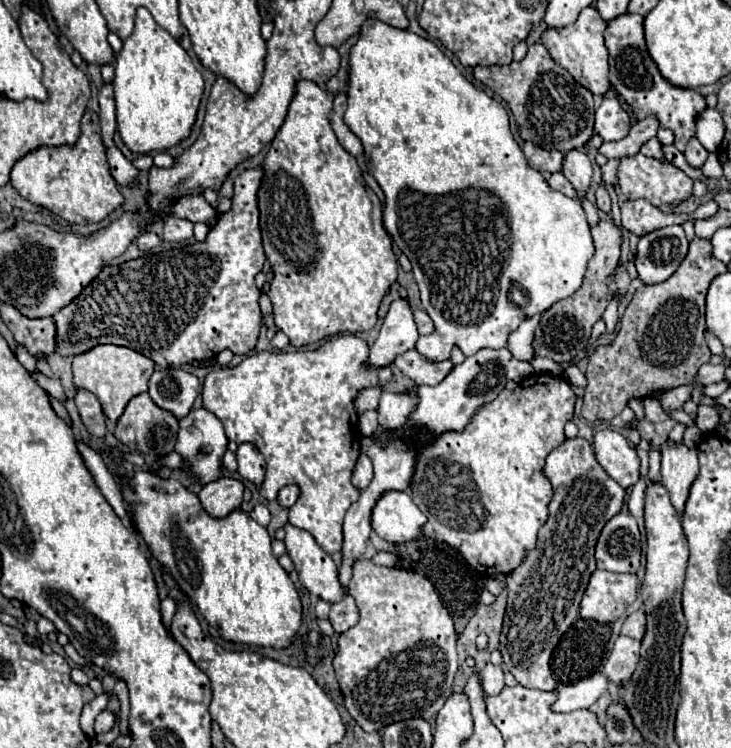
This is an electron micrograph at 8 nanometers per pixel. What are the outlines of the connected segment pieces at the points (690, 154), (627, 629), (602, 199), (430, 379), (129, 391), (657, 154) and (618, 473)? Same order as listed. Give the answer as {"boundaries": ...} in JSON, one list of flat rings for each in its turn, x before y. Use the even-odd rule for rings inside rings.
{"boundaries":[[[692,138,688,142,686,150,684,150,684,156,686,156,686,160,688,160,688,164,692,168,702,168,704,162,706,162,706,158,708,158,708,152,706,152,706,148,696,138]],[[644,608,636,610,634,614,630,614,622,626,622,634,624,636,630,636,634,640,642,640,644,634,646,634,646,614,644,614]],[[604,186,596,188,596,204,598,204,598,208,602,212,606,212,606,214,610,212,610,196,608,196,608,192,606,192]],[[422,360,422,384,440,384,450,372,452,372,454,364,450,360,438,362,438,364,430,364,428,360]],[[104,344,104,346,98,346,98,348,92,348,90,352,84,352,82,356,74,356,74,386,76,390,88,390,92,392,100,404,102,404,102,410,106,414,106,418,116,424,126,408,126,404,148,390,148,380,156,368,156,364,130,350,130,348,118,348,118,346,110,346,110,344]],[[650,138,650,140,640,148,640,152,642,152,644,156,652,156,652,158,668,164,668,160,664,158,664,152,662,152,662,144,660,144,656,138]],[[614,430,596,432,594,450,600,466,622,488,630,488,640,478,640,460,636,456,636,450,622,434]]]}

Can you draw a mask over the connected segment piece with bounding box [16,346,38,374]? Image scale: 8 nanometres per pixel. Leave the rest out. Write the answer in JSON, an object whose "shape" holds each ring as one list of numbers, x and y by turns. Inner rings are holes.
{"shape":[[18,346,18,352,16,352,16,358,18,358,18,362,30,372,30,374,36,374,38,372,38,368,36,368,36,360,22,348,22,346]]}

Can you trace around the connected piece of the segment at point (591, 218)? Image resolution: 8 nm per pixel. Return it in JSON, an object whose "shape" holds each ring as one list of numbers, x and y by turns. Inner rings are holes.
{"shape":[[582,196,582,198,578,198,580,200,580,204,582,204,582,208,584,208,584,212,586,212,586,218,588,218,588,222,590,222,590,226,594,226,594,224,598,224,598,208,596,208,596,204,592,204,586,196]]}

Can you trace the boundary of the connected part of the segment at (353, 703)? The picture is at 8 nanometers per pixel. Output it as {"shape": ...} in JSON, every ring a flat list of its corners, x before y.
{"shape":[[358,560,352,566,348,594,354,596,358,604,360,620,354,628,340,634,334,670,344,694,344,706,350,712,350,716,366,732,382,730,386,724,408,720,412,716,422,716,426,720,434,718,444,706,446,696,450,696,452,692,454,674,458,668,454,622,444,604,440,602,434,584,426,576,416,572,384,568,372,564,370,560]]}

